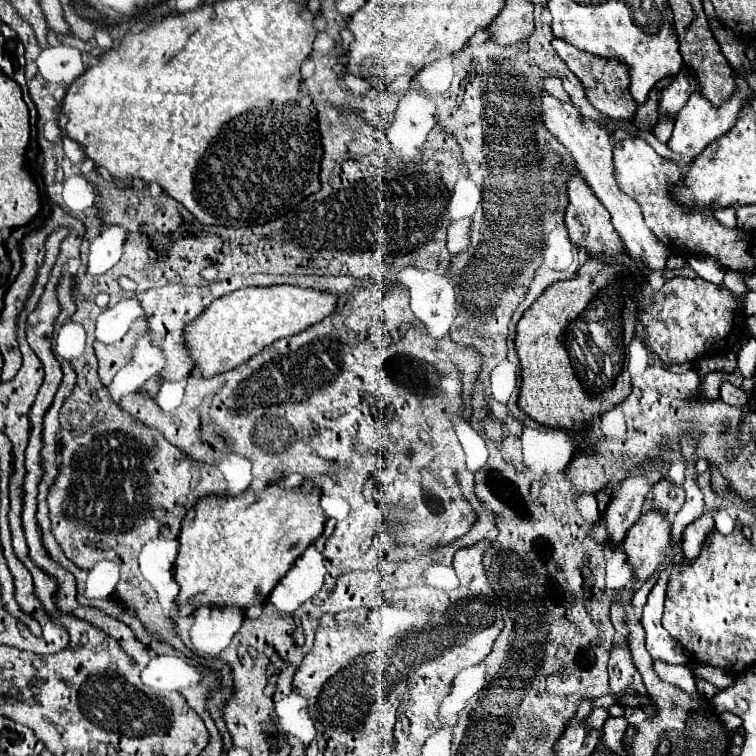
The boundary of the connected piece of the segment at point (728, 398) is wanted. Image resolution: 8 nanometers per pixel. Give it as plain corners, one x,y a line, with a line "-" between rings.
725,382
721,386
721,400
731,404
731,406
745,406
749,402
749,398
751,396
747,394
747,390
741,390
741,388
737,388
737,386
729,384
729,382

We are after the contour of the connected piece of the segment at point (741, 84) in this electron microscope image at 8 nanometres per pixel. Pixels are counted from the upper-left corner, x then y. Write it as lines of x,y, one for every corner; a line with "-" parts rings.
733,70
733,76
735,76
735,92
719,106
711,104
703,94
701,90
697,88
695,92
691,92
691,98
687,98
687,104
683,106
683,110
679,112
677,120
675,120
675,128
673,128
673,136
671,140
667,142
667,146
673,150
673,152
679,152
683,156
699,156
707,144
711,144
715,138
723,136
723,132
731,130
731,124
735,124
735,116
739,112
739,108
743,108
743,104
747,102
747,92
749,92
749,84
747,84
747,78
745,78
745,72
743,70

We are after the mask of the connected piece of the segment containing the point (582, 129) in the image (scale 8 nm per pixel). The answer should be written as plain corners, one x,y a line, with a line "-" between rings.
543,90
543,118
545,118
547,130
551,134
555,134
563,142
563,146
571,152
581,176
587,180
593,194
599,198
599,202
611,214
611,222
613,222
617,234
621,236
621,240
625,242
625,248
631,252
631,256
635,260
639,260
643,266
647,266
651,272
663,270
667,256
669,256
669,248
665,244
661,244
659,240
655,240
655,234
645,226
639,204
635,204
635,200
631,200
631,196
623,194
623,190
617,186
615,166
613,166
613,144
611,144
607,128
601,126
597,120
581,116
581,112
573,104
559,102
545,90

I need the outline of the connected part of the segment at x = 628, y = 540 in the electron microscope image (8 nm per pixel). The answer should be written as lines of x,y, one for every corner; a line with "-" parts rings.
645,510
623,540
627,560
633,564
637,582
647,580
667,558
671,524
661,510

